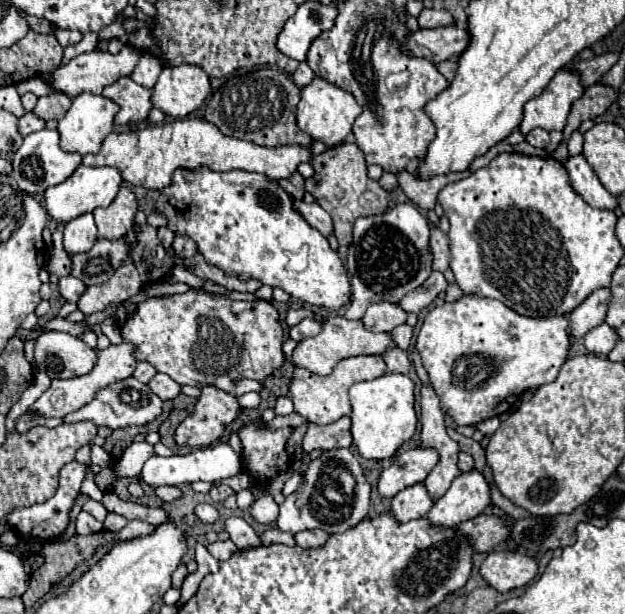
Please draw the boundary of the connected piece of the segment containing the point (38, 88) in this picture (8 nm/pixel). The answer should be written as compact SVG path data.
M32 77L32 79L26 79L26 81L20 81L18 85L16 85L16 89L18 89L18 95L24 95L24 93L34 93L34 95L50 95L50 93L54 93L54 89L50 89L48 87L48 83L44 83L40 77Z

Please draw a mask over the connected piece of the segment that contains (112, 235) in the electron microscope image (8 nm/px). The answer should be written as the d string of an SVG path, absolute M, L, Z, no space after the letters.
M122 185L114 203L94 211L98 235L108 241L116 241L124 237L126 231L134 225L136 211L138 211L138 203L132 189L128 185Z

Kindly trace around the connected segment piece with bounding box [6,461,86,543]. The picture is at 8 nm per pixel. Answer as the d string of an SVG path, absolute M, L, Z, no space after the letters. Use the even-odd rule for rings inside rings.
M76 461L68 463L62 471L60 471L60 487L56 491L56 495L52 499L48 499L46 503L42 505L30 505L30 507L22 507L18 511L12 511L6 519L8 523L20 533L20 535L34 535L36 539L42 539L42 543L48 543L52 539L56 539L64 529L66 529L66 523L68 523L68 511L70 507L74 505L74 501L78 499L78 491L80 491L80 485L82 485L82 479L84 479L84 471L86 467L78 465Z

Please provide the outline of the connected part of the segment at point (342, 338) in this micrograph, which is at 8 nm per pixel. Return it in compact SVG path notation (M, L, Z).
M336 315L322 325L322 331L316 337L308 337L298 343L298 347L294 349L294 365L304 367L316 375L330 375L334 365L346 357L384 355L390 347L396 347L390 333L372 333L364 327L362 321L352 321L342 315Z

